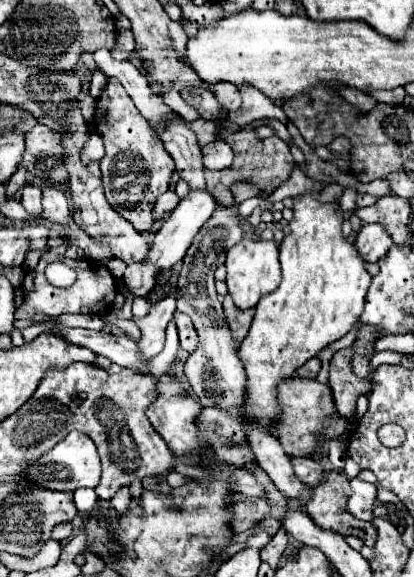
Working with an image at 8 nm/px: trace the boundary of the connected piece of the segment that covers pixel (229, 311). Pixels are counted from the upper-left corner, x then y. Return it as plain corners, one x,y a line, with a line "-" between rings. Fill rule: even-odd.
225,295
223,307
225,307
227,323
229,323
229,327
231,327
235,345
241,345
241,341
243,341
245,335
249,333
249,327
251,327
253,315
255,315
255,309
237,309
237,307
233,305
233,299
231,299
229,295

